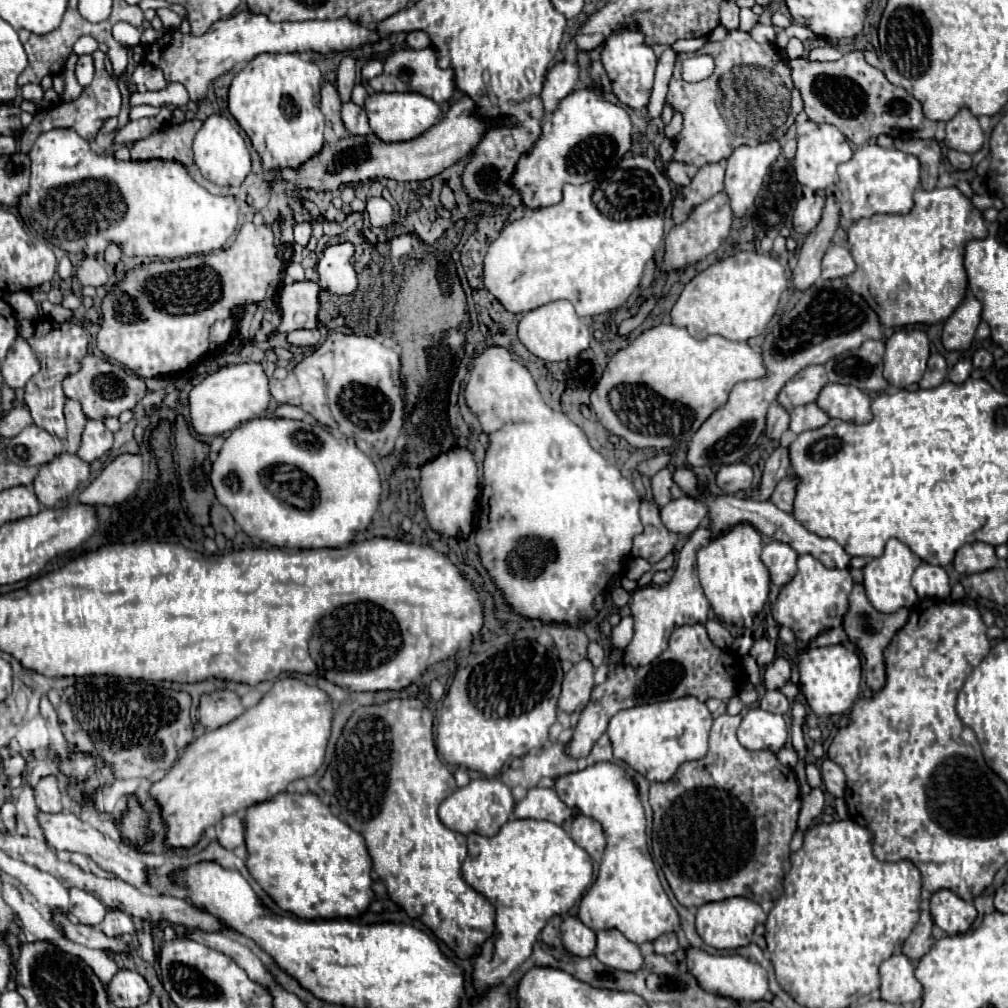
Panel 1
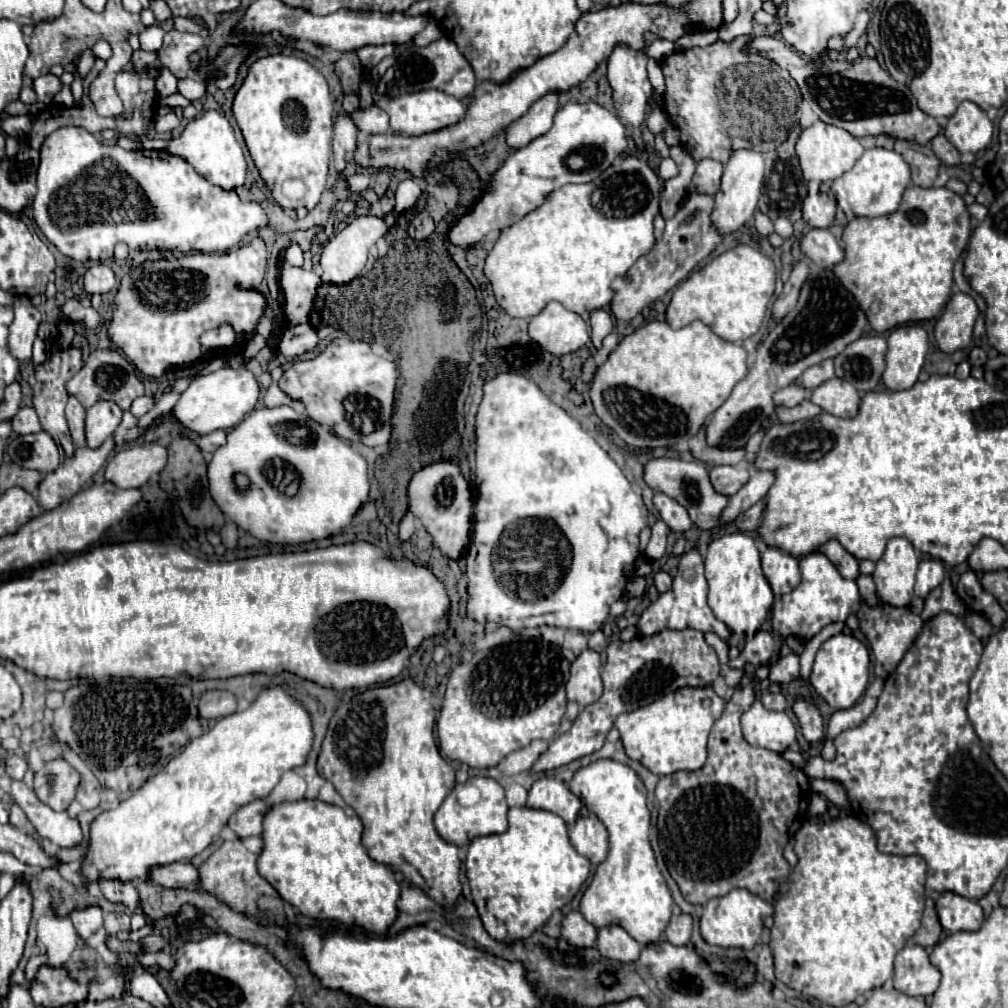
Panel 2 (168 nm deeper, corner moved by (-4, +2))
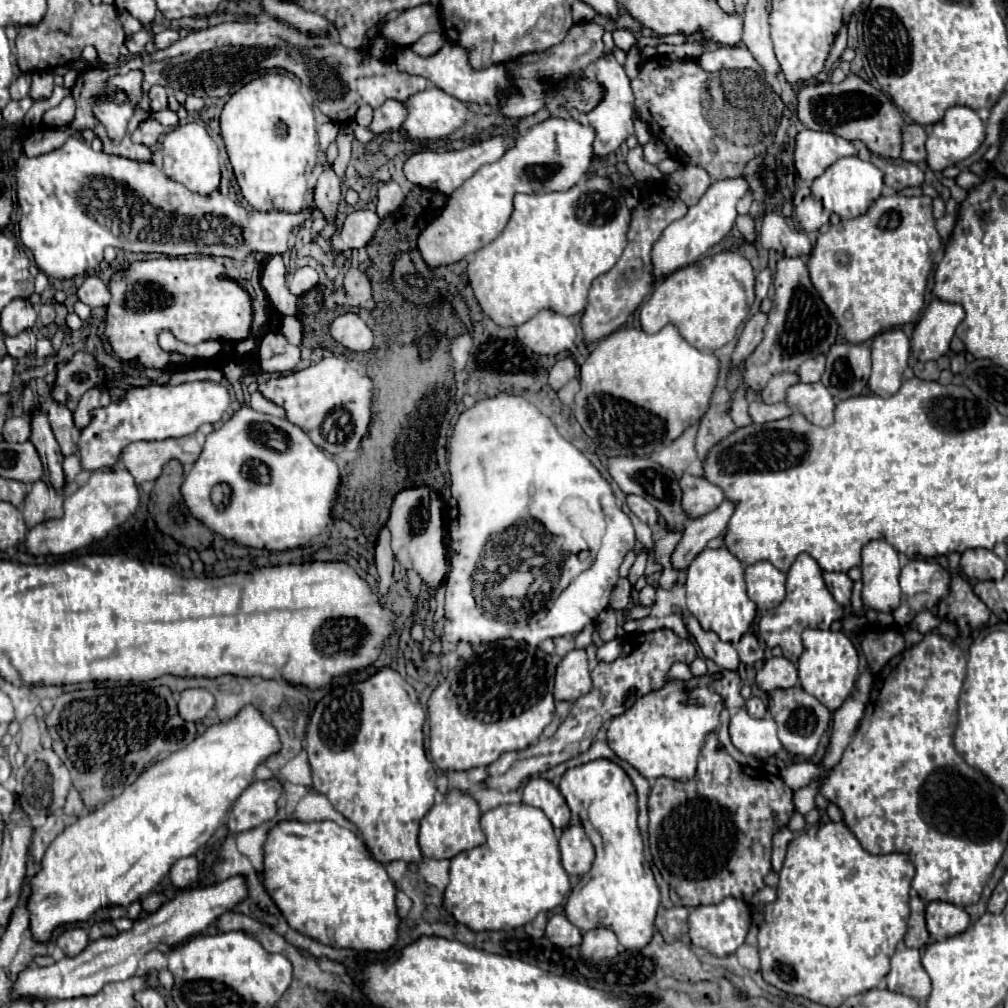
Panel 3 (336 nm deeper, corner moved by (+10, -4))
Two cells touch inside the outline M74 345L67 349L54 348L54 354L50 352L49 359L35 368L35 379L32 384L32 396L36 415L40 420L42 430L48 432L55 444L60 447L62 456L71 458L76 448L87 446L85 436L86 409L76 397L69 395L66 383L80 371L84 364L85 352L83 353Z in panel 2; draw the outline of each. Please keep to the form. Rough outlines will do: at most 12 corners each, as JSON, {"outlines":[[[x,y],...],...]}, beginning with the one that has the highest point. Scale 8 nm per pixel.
{"outlines":[[[74,345],[35,368],[32,396],[42,430],[62,456],[76,451],[66,383],[84,364]],[[69,395],[65,418],[75,448],[87,446],[86,409]]]}

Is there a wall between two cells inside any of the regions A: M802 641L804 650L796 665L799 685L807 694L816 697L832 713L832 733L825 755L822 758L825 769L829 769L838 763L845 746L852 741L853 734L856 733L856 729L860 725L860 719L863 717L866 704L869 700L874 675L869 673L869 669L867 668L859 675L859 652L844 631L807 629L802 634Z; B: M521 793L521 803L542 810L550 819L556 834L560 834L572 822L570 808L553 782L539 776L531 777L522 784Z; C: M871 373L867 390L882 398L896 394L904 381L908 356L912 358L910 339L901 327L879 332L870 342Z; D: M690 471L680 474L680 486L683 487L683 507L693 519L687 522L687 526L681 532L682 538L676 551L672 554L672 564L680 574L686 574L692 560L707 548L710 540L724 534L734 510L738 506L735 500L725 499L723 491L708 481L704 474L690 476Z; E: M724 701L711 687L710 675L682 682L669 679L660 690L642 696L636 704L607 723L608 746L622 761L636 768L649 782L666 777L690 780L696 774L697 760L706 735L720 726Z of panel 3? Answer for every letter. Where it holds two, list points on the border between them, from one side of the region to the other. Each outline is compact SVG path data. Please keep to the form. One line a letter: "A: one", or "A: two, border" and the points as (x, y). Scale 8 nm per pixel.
A: two, border (859, 675), (853, 692), (832, 713)
B: one
C: one
D: two, border (724, 498), (713, 509), (693, 518)
E: one

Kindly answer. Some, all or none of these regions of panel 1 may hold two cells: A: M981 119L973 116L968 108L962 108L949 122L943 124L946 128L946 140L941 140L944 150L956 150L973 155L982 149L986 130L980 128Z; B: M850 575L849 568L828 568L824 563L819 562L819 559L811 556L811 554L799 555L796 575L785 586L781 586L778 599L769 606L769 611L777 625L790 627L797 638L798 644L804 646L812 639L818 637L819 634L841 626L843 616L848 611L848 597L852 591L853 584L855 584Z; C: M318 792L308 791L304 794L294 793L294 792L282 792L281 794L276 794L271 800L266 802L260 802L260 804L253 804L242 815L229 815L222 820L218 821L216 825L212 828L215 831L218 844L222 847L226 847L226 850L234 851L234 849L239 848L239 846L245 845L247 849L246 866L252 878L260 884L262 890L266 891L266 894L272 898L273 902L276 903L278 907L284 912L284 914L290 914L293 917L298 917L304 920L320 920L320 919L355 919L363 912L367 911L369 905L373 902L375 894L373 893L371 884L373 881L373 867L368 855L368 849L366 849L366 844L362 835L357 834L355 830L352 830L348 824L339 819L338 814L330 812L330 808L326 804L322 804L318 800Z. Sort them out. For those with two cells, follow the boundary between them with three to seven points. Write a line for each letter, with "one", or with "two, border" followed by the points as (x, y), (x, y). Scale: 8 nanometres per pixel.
A: one
B: one
C: two, border (242, 815), (244, 827), (243, 841), (245, 844)

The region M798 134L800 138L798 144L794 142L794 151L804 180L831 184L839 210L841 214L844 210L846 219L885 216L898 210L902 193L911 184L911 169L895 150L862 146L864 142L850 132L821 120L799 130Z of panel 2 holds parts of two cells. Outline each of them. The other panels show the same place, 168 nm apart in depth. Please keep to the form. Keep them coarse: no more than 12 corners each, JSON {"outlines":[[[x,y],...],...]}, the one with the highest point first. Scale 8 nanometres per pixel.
{"outlines":[[[818,120],[799,130],[803,178],[831,183],[865,151],[850,132]],[[866,146],[831,181],[846,219],[898,210],[911,184],[895,150]]]}

